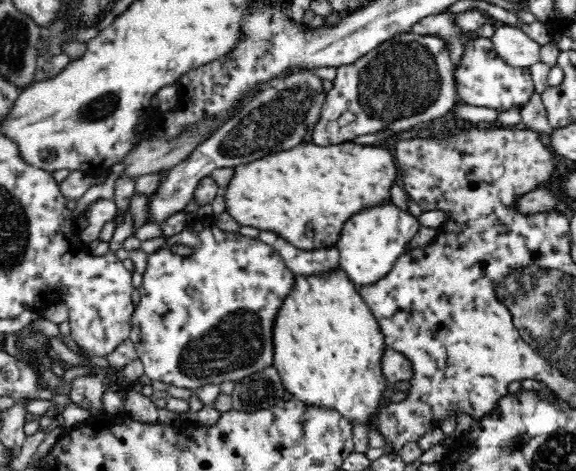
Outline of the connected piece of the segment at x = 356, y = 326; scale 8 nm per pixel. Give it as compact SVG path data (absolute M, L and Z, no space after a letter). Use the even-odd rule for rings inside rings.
M336 267L314 276L296 275L292 292L284 298L284 304L276 314L272 338L273 365L284 389L293 398L316 408L336 410L349 422L360 422L374 428L378 409L388 402L383 392L392 386L381 369L382 354L387 349L384 340L379 323L344 269Z

